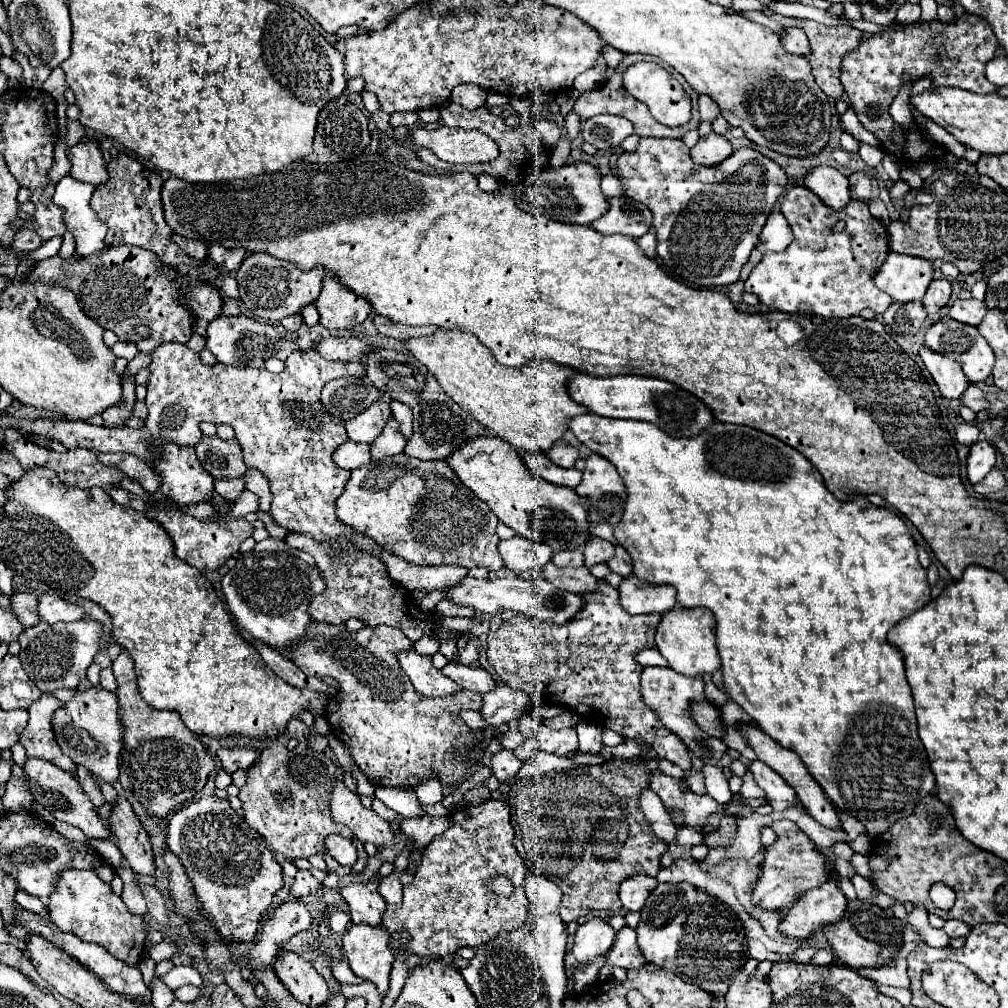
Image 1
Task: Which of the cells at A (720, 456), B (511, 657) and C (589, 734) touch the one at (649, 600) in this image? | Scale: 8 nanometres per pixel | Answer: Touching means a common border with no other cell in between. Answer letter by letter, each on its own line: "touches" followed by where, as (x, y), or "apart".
A: touches (658, 585)
B: touches (632, 613)
C: apart

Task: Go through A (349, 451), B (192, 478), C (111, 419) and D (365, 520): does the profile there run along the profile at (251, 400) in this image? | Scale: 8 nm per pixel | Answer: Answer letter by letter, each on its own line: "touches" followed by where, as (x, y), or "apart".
A: touches (334, 457)
B: touches (177, 444)
C: touches (114, 426)
D: touches (335, 507)

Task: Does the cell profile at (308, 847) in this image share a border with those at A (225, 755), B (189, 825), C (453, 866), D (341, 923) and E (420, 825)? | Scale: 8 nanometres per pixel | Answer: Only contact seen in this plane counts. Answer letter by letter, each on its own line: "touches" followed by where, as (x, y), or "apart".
A: touches (254, 761)
B: touches (257, 831)
C: apart
D: apart
E: apart

